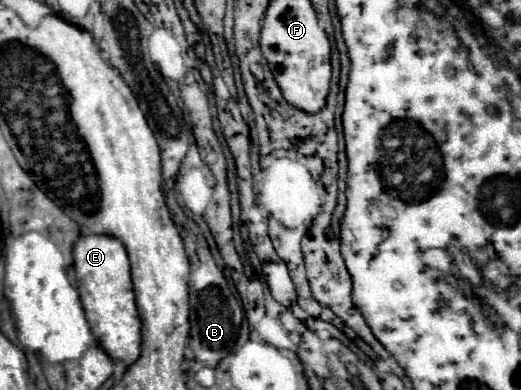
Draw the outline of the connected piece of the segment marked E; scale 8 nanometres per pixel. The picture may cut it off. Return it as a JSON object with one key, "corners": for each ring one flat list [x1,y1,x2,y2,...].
{"corners":[[87,235,79,237,79,241,75,243,73,257,75,257,77,291,91,333,113,361,123,361,125,365,135,363,141,345,141,321,135,307,135,295,133,295,131,271,125,247,121,245,121,241,109,235]]}

